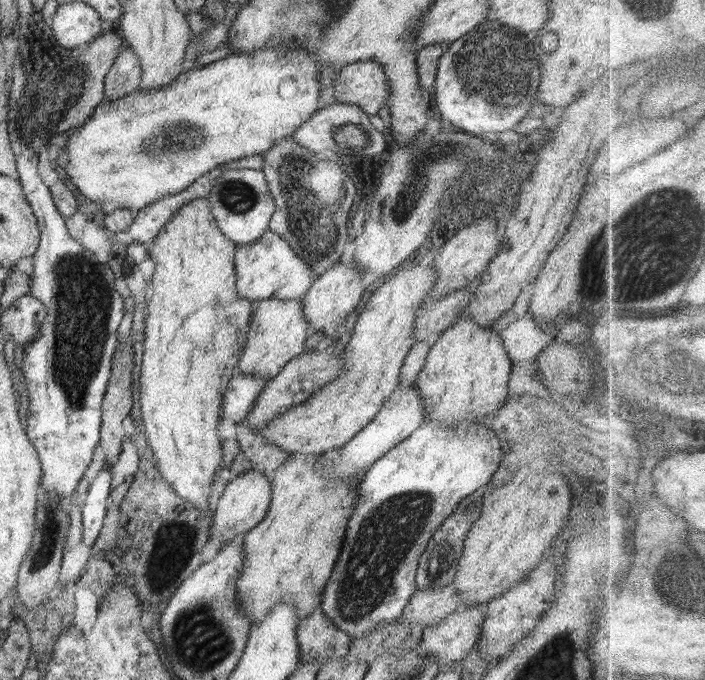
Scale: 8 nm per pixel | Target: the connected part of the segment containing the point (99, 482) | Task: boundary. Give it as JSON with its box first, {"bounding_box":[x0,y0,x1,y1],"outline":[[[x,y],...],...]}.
{"bounding_box":[82,465,111,542],"outline":[[[106,465],[98,472],[86,494],[86,501],[82,506],[82,525],[84,526],[84,540],[94,542],[102,530],[102,522],[106,516],[106,500],[110,496],[111,468]]]}

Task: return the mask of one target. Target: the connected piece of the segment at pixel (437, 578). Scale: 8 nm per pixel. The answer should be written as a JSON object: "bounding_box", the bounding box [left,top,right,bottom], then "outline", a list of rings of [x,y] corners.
{"bounding_box":[415,487,485,589],"outline":[[[485,487],[479,488],[476,492],[466,495],[463,498],[452,514],[444,520],[442,526],[434,531],[427,545],[427,550],[422,554],[421,560],[418,563],[418,569],[415,575],[416,588],[436,589],[444,587],[453,582],[459,562],[462,559],[464,542],[466,541],[468,530],[472,528],[472,524],[480,518],[482,512],[482,498],[485,495]]]}

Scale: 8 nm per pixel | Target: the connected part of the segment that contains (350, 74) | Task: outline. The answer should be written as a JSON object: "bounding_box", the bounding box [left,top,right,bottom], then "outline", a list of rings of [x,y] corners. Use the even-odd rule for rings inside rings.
{"bounding_box":[336,61,391,115],"outline":[[[360,61],[340,68],[336,74],[337,103],[358,106],[367,115],[377,115],[380,108],[388,106],[391,87],[382,64]]]}

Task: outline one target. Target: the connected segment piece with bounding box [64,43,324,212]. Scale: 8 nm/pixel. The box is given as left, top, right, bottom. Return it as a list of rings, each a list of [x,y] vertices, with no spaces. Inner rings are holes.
[[[280,43],[278,47],[264,47],[256,51],[236,51],[222,58],[217,62],[212,62],[203,68],[187,67],[178,79],[156,91],[136,91],[129,96],[124,96],[117,100],[104,100],[90,116],[87,122],[70,132],[70,137],[66,143],[66,174],[72,179],[82,195],[92,200],[98,206],[104,202],[111,202],[118,206],[118,209],[128,209],[132,212],[140,211],[142,208],[150,207],[150,204],[161,200],[164,196],[170,196],[186,190],[190,184],[196,182],[203,174],[209,173],[220,164],[228,164],[230,161],[240,160],[246,156],[254,154],[263,154],[270,150],[274,143],[279,142],[282,138],[291,136],[300,126],[306,123],[306,120],[314,114],[320,106],[319,96],[321,93],[321,72],[323,64],[313,59],[312,51],[306,47],[298,47],[294,50],[288,49],[288,45]]]

